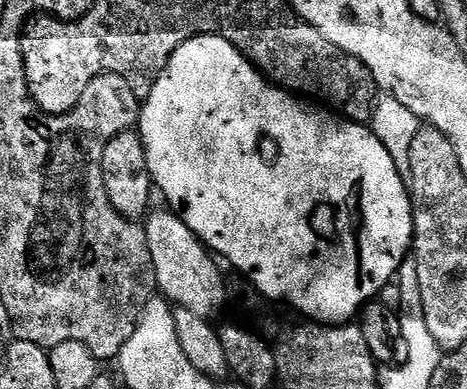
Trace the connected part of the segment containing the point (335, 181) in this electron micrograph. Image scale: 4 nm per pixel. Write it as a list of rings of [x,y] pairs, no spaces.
[[[196,35],[193,39],[188,39],[186,43],[181,45],[177,52],[174,53],[173,59],[170,61],[169,66],[157,76],[155,82],[152,84],[153,87],[149,91],[149,100],[144,100],[141,108],[141,117],[139,120],[139,134],[143,141],[145,148],[147,149],[147,159],[149,161],[149,168],[153,174],[154,184],[158,188],[161,187],[165,190],[165,199],[179,212],[181,219],[189,228],[196,233],[201,239],[202,243],[209,248],[210,252],[214,256],[226,259],[231,266],[237,271],[242,271],[247,278],[250,279],[252,286],[256,290],[260,291],[261,294],[266,295],[271,301],[278,301],[277,299],[286,299],[291,306],[297,311],[302,311],[305,314],[306,320],[314,323],[348,323],[358,318],[359,312],[366,305],[374,302],[378,298],[377,295],[389,282],[398,278],[401,266],[410,258],[411,252],[414,250],[413,243],[413,200],[411,198],[410,188],[407,186],[406,176],[402,171],[395,165],[395,161],[391,157],[391,153],[387,153],[387,149],[383,145],[383,141],[379,141],[379,137],[373,134],[372,126],[364,123],[355,123],[352,121],[346,121],[340,114],[334,113],[332,110],[326,109],[324,106],[316,107],[316,102],[310,101],[305,97],[298,97],[294,92],[286,91],[284,87],[278,87],[276,83],[270,81],[266,76],[262,75],[258,64],[254,62],[250,56],[246,55],[244,50],[240,46],[237,47],[232,38],[224,35]]]

